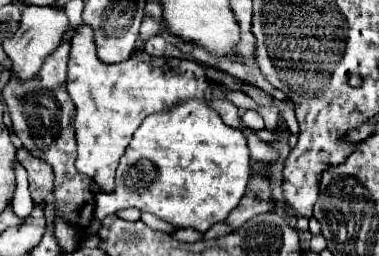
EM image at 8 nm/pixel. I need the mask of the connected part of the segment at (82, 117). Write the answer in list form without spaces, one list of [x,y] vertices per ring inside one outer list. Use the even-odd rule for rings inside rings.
[[[80,26],[70,38],[68,94],[76,104],[76,168],[90,176],[102,192],[114,192],[114,172],[136,128],[152,112],[162,112],[184,98],[204,98],[208,76],[200,64],[176,58],[154,58],[148,52],[134,52],[120,64],[102,64],[96,56],[94,32]]]

